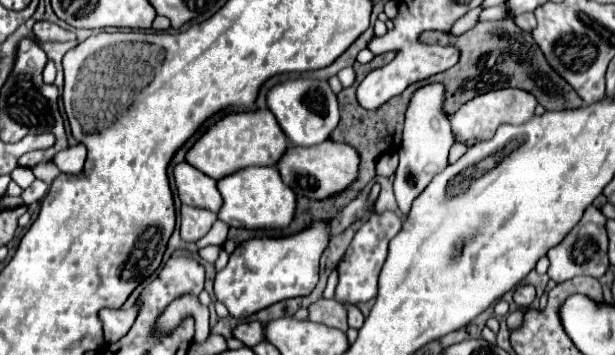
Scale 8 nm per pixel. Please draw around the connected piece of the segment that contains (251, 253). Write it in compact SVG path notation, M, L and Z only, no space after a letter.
M316 222L310 228L294 234L294 236L286 236L286 238L252 238L240 246L236 246L234 254L230 256L228 266L216 274L214 280L214 296L218 302L222 302L230 316L234 318L248 318L252 314L256 314L262 308L268 308L280 300L286 298L296 298L296 296L308 296L316 282L318 282L318 260L328 244L328 234L330 228L324 222Z

